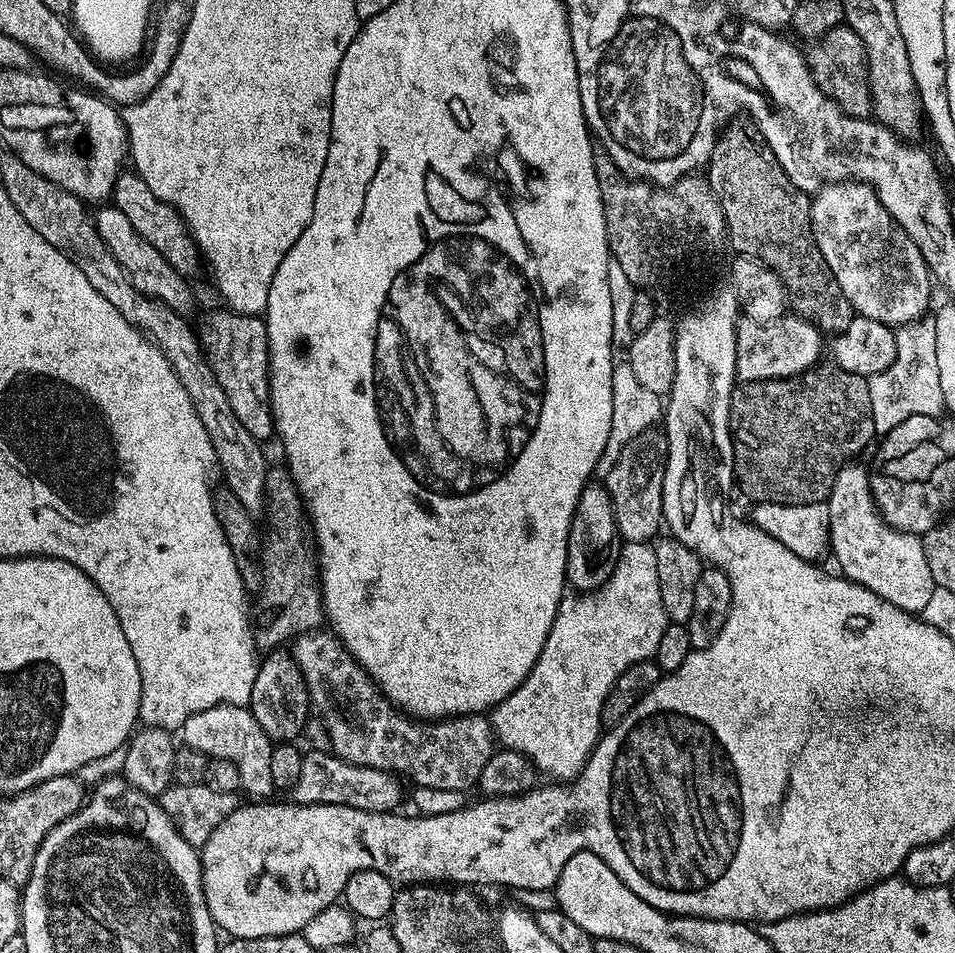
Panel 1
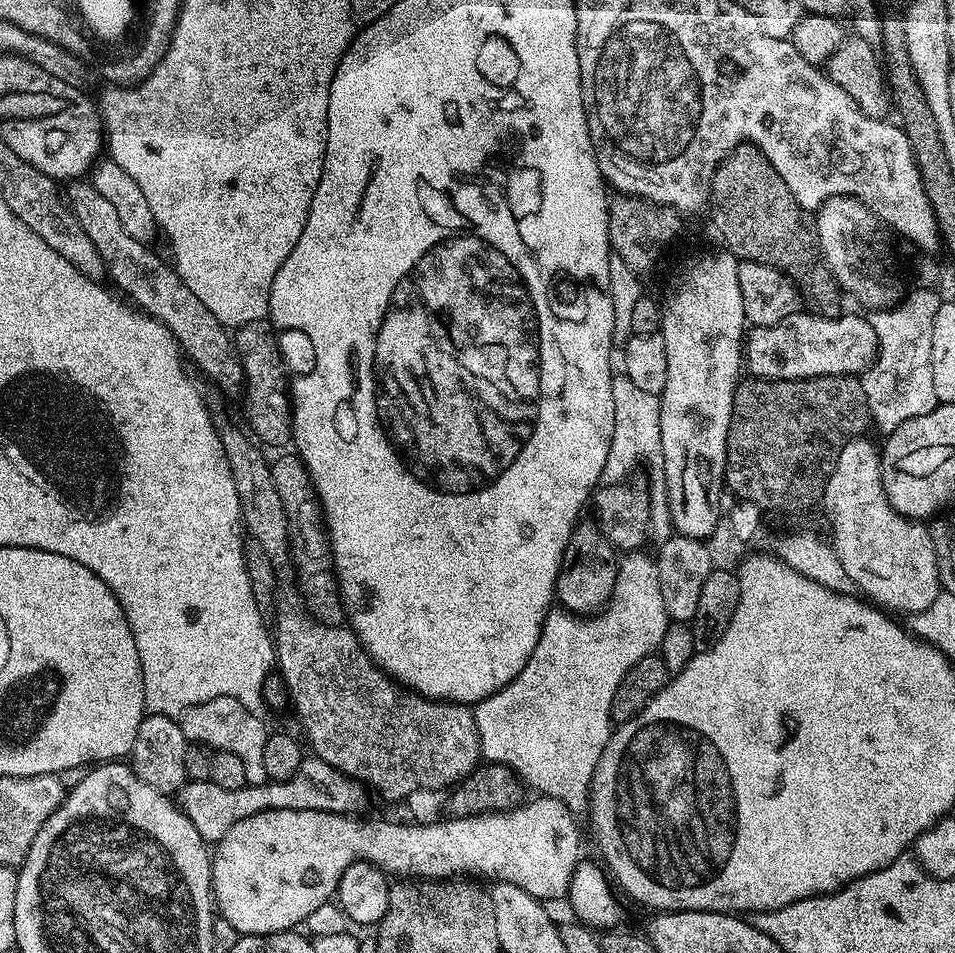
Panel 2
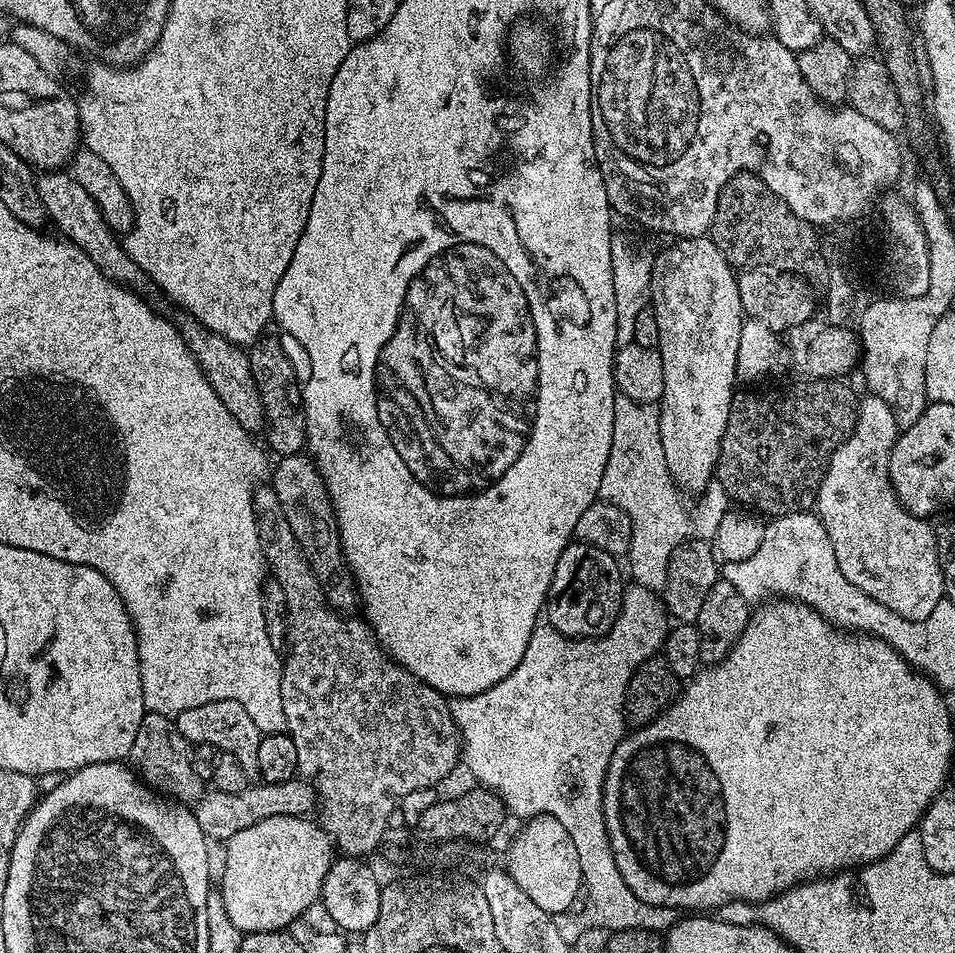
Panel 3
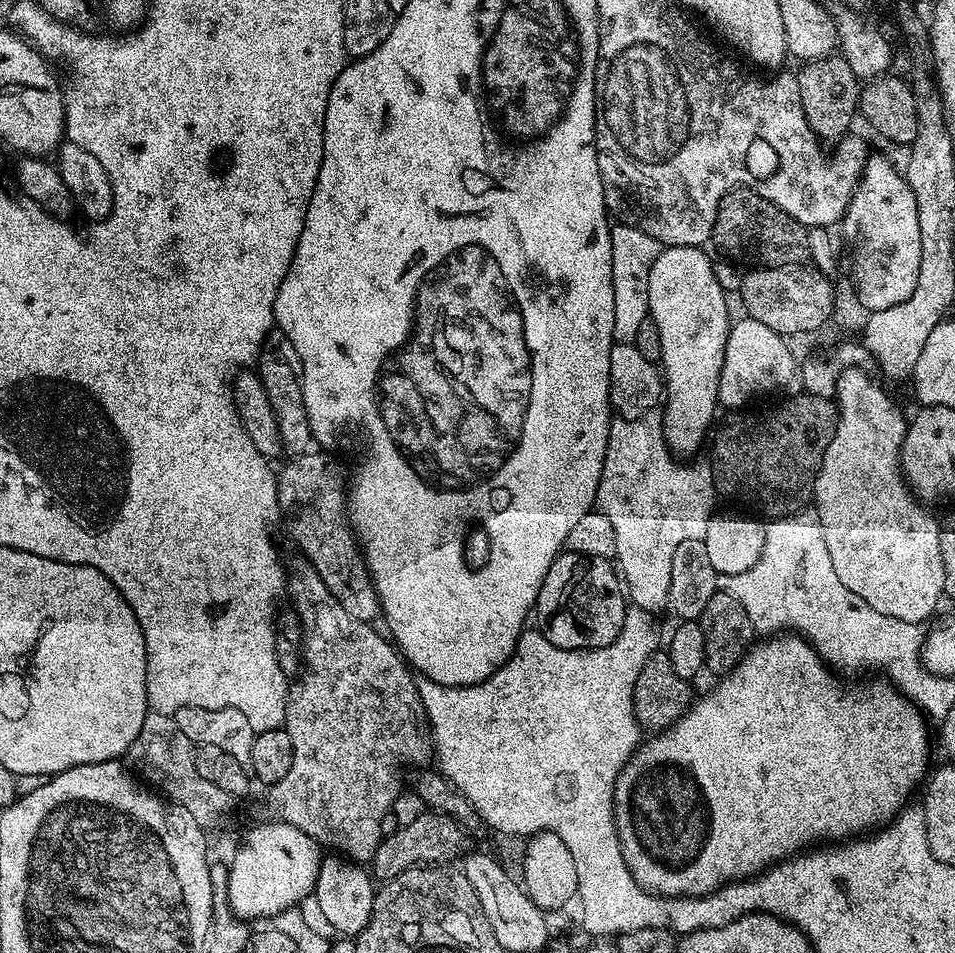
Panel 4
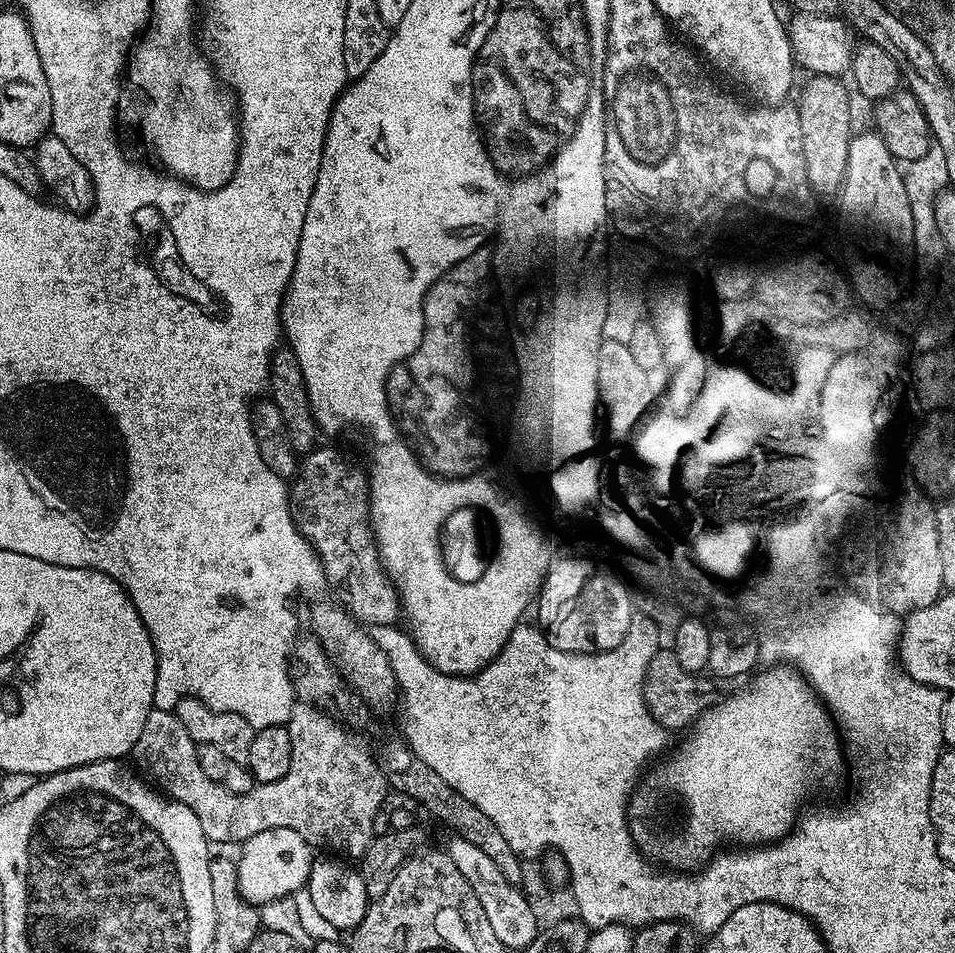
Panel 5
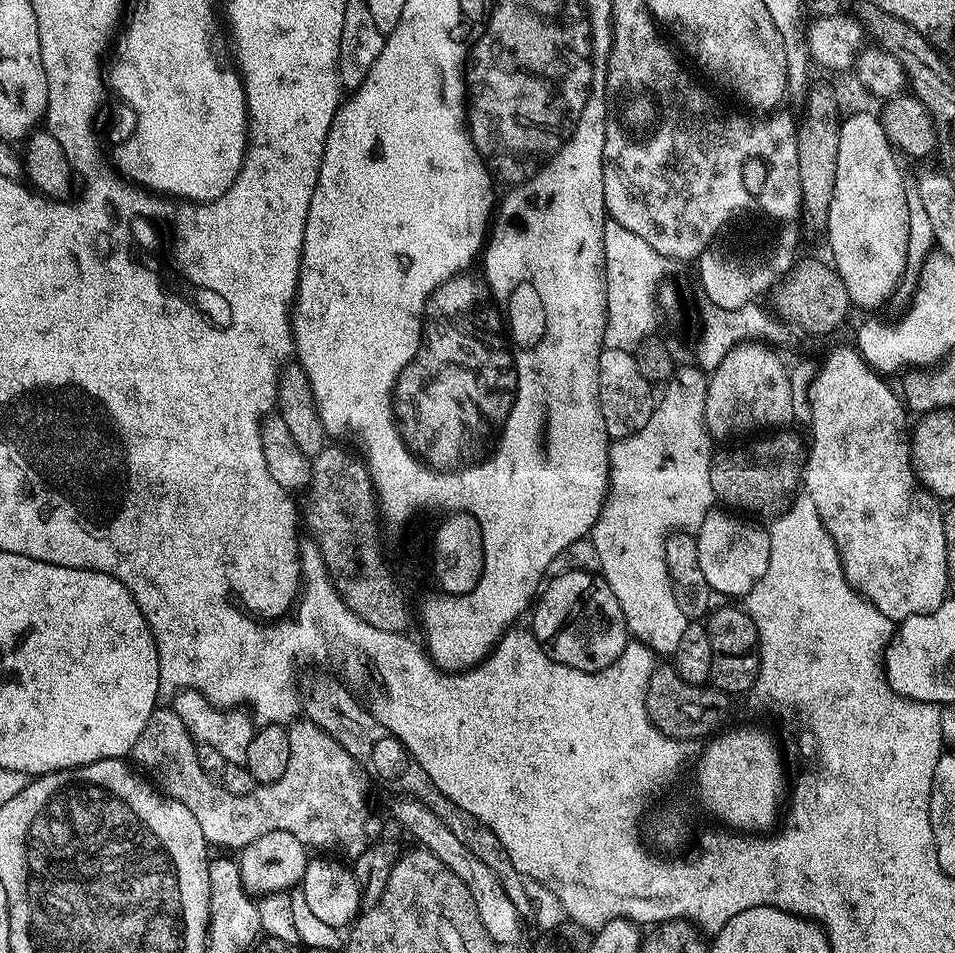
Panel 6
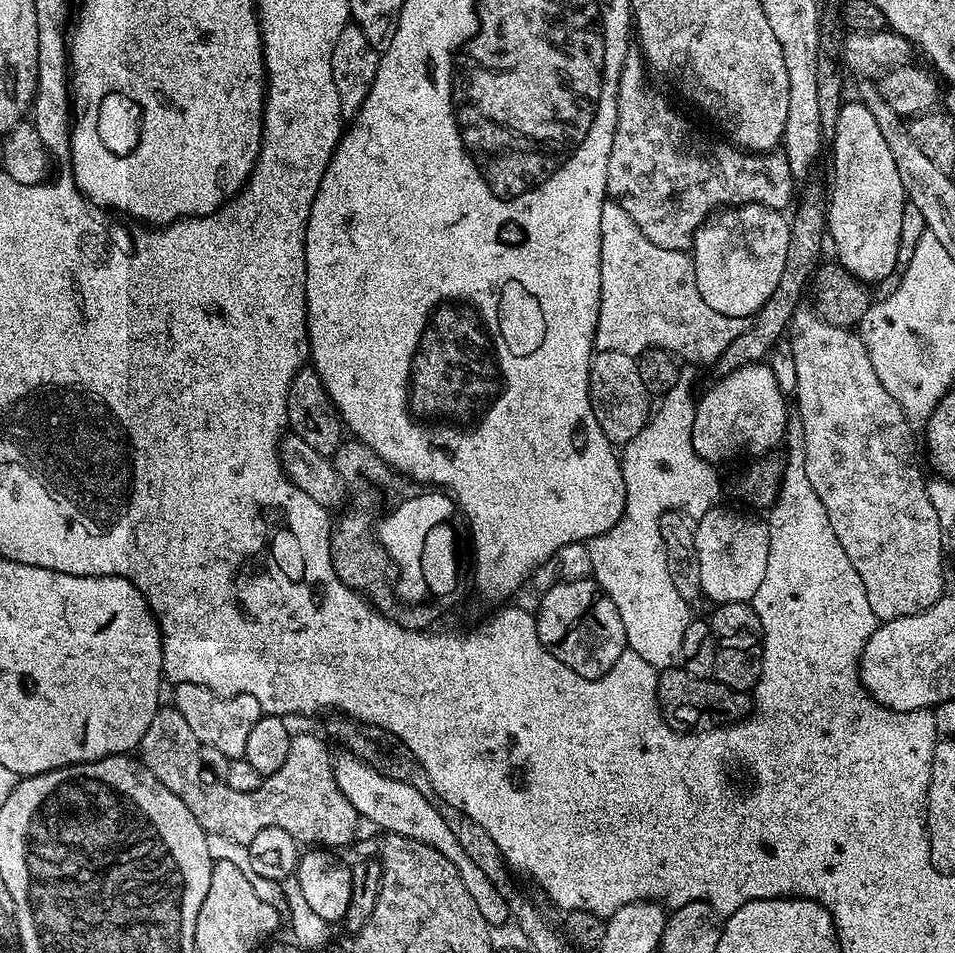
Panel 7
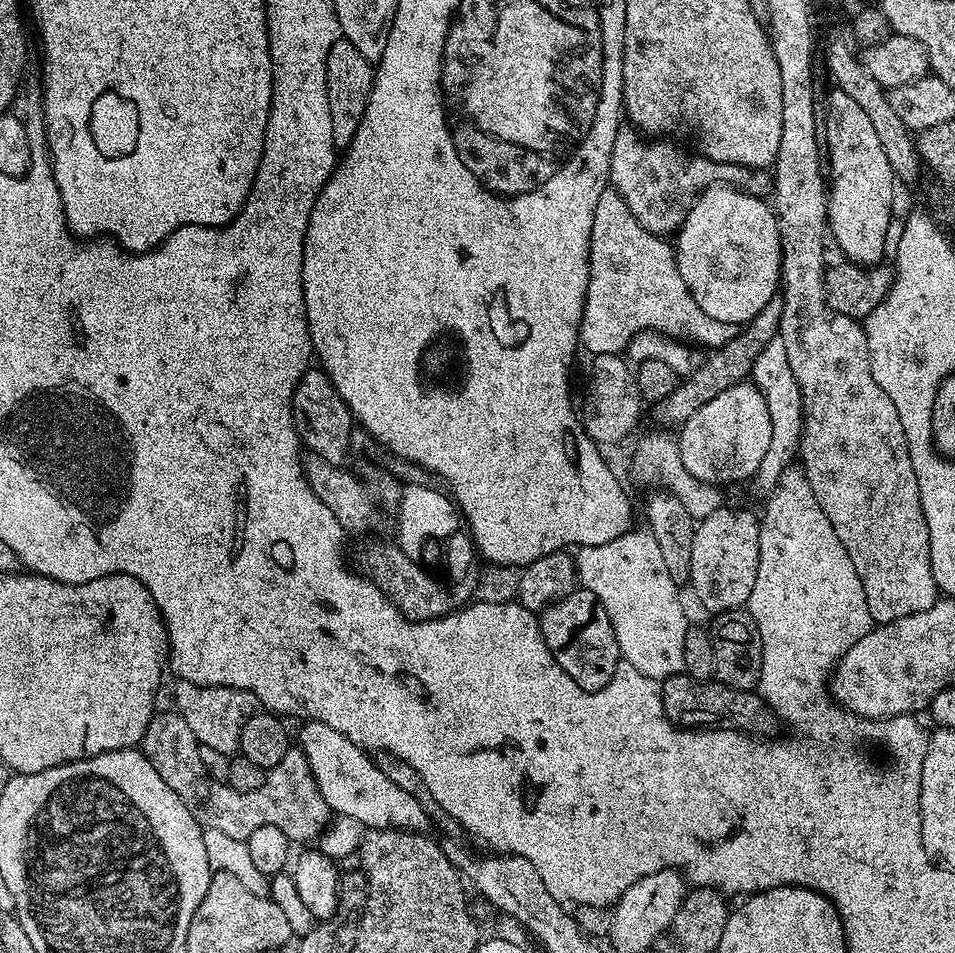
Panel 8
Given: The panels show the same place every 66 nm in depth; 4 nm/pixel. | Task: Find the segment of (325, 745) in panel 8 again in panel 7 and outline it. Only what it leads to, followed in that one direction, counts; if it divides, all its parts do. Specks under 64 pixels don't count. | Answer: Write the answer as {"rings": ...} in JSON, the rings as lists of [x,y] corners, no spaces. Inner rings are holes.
{"rings":[[[347,750],[335,753],[332,773],[338,782],[338,790],[342,790],[344,797],[352,803],[357,816],[370,818],[385,833],[417,840],[438,850],[446,858],[450,858],[462,882],[466,882],[466,890],[470,890],[470,898],[474,898],[478,911],[482,913],[482,918],[489,926],[496,926],[503,920],[509,919],[508,904],[502,893],[492,885],[490,878],[486,878],[486,874],[482,874],[482,870],[478,870],[474,862],[470,862],[470,854],[466,854],[466,850],[458,846],[458,838],[454,838],[442,814],[438,814],[436,807],[426,802],[426,798],[422,798],[422,794],[418,794],[414,786],[406,786],[406,782],[394,782],[394,778],[386,778],[386,774],[378,774],[378,770],[374,770],[365,760],[360,760]]]}

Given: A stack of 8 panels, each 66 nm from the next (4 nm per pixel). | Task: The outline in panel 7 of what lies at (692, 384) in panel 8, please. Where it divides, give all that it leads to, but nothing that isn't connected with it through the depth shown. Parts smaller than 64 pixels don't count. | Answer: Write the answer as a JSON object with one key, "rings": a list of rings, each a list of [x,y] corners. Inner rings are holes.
{"rings":[[[812,184],[804,192],[800,200],[800,209],[791,213],[790,223],[790,250],[786,254],[786,266],[782,278],[778,278],[778,286],[774,286],[774,294],[751,317],[748,328],[720,355],[720,359],[714,365],[717,377],[730,374],[747,364],[761,363],[781,343],[782,337],[788,331],[788,325],[792,322],[792,315],[796,313],[801,303],[800,291],[805,291],[810,280],[810,273],[821,263],[820,251],[826,248],[826,233],[828,231],[828,209],[826,207],[826,192],[818,185]]]}

